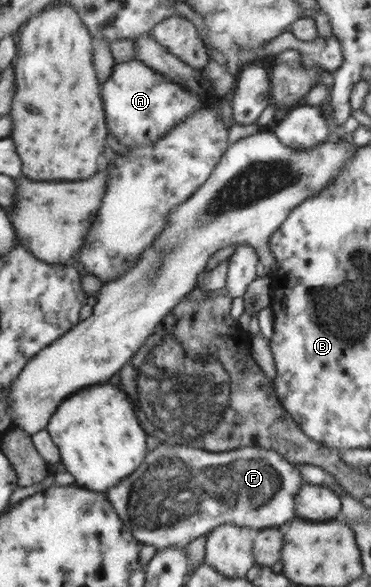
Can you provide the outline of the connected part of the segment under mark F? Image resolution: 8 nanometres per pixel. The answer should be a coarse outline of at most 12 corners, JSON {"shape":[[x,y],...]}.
{"shape":[[160,445],[107,496],[156,551],[285,527],[305,485],[268,447]]}

